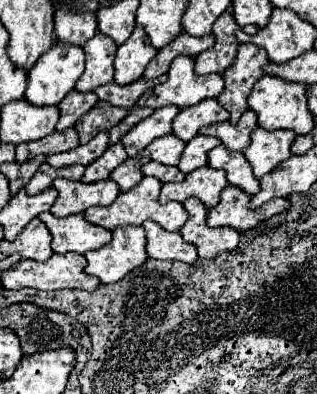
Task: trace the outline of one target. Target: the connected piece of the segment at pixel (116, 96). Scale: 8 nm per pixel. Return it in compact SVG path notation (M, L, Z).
M145 77L137 79L135 83L131 85L117 85L117 83L107 83L107 85L101 85L95 89L97 97L101 101L107 101L115 107L123 107L123 109L131 109L137 99L147 91L147 89L153 89L157 81L147 81Z

